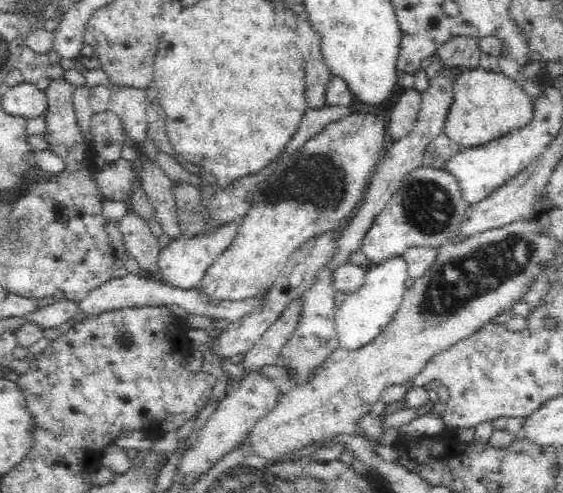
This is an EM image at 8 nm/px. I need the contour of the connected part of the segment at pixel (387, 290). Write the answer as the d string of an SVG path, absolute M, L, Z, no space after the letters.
M394 256L380 264L368 265L362 286L347 294L346 299L336 307L335 329L339 346L352 352L372 342L392 320L400 306L408 278L407 264L401 256Z

